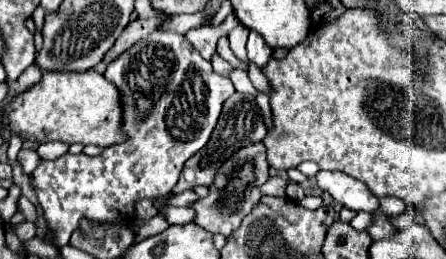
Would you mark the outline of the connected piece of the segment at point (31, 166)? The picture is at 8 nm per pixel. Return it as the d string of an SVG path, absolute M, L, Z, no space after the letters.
M22 148L18 152L18 162L22 164L22 170L26 174L32 174L38 168L38 164L40 164L40 156L36 154L34 148Z

